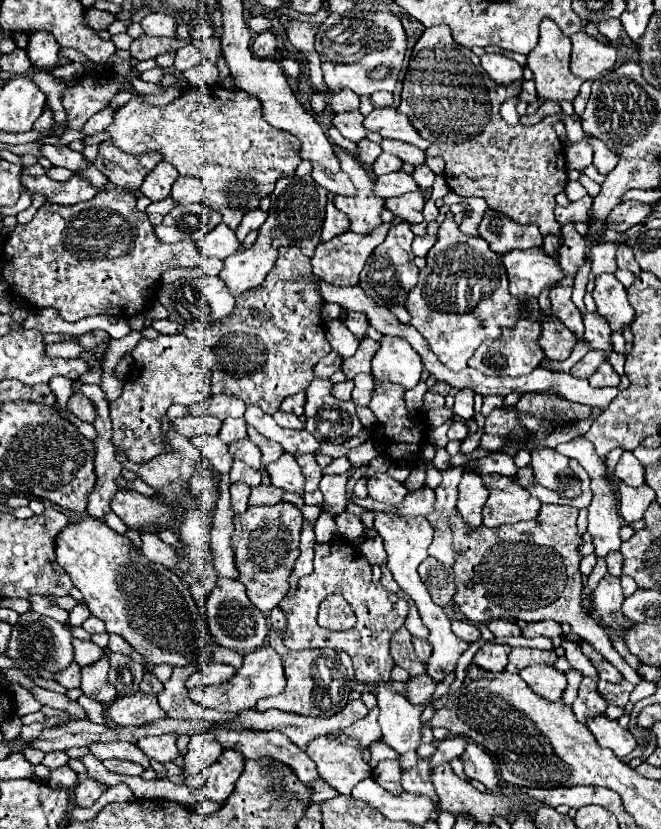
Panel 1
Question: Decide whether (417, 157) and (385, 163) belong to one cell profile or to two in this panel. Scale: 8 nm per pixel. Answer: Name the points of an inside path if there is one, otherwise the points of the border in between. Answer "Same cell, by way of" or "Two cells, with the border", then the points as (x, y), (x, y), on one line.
Two cells, with the border (383, 151), (387, 152), (388, 154), (396, 156), (396, 158), (402, 160), (403, 163)

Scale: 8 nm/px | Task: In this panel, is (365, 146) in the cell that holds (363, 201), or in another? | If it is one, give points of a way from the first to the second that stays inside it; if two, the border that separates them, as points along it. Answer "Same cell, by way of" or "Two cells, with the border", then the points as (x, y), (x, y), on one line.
Two cells, with the border (355, 156), (358, 159), (358, 162), (365, 169), (368, 169), (372, 172)

